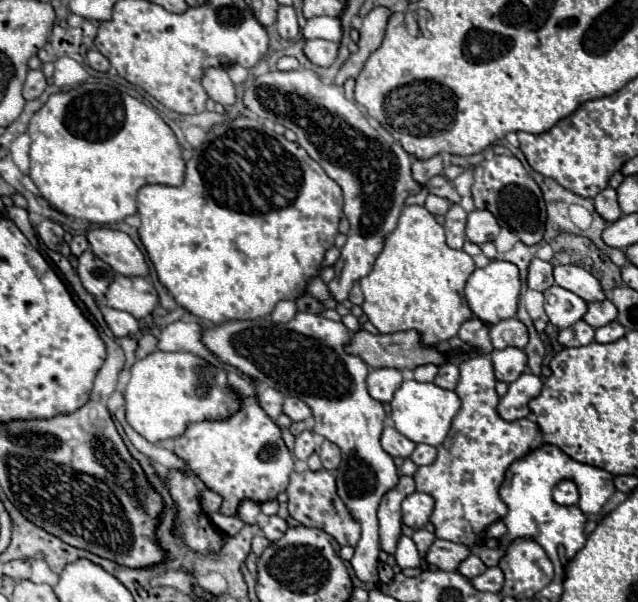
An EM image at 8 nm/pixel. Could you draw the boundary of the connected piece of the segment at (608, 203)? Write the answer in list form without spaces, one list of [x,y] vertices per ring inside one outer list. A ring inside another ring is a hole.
[[[606,188],[602,190],[596,198],[594,198],[594,206],[596,206],[596,212],[606,220],[606,222],[616,222],[620,216],[622,216],[622,210],[618,206],[618,200],[616,200],[616,190],[614,188]]]

